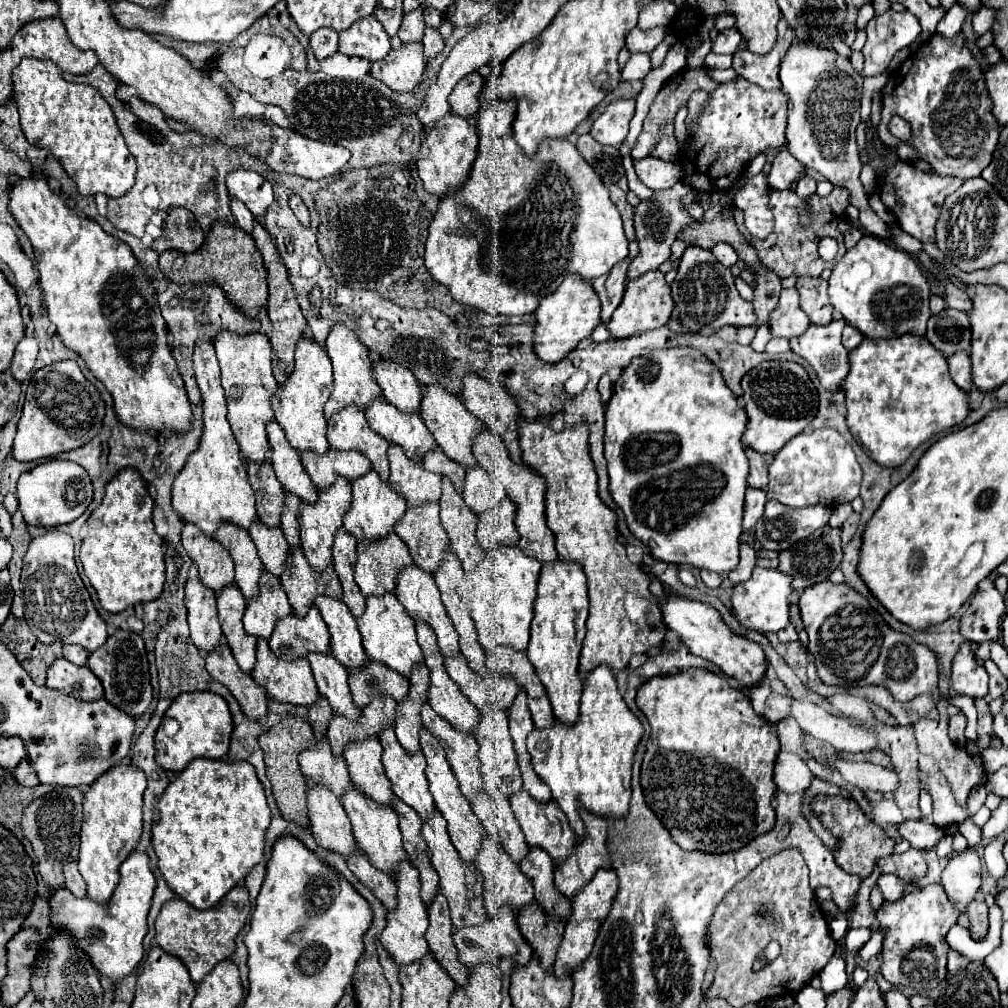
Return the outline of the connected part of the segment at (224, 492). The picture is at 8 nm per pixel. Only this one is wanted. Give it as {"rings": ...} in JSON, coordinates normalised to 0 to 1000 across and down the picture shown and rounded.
{"rings":[[[206,334],[194,338],[192,370],[202,400],[202,428],[196,445],[185,455],[185,461],[173,475],[171,503],[177,507],[179,515],[194,519],[206,533],[212,533],[216,519],[220,517],[230,517],[236,523],[246,525],[254,513],[254,501],[242,453],[238,451],[238,443],[234,443],[234,436],[224,416],[224,394],[218,382],[218,364],[210,336]]]}

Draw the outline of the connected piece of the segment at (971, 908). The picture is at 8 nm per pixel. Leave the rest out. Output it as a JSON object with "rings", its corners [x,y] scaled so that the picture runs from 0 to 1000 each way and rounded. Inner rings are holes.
{"rings":[[[964,894],[958,900],[958,908],[960,908],[960,914],[962,914],[962,922],[964,922],[966,932],[976,934],[978,928],[980,928],[980,900],[978,900],[978,896]]]}

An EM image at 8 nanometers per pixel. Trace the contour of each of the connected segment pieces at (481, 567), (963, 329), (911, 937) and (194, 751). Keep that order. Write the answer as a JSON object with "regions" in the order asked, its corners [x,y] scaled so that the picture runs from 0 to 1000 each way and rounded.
{"regions":[[[[514,539],[508,543],[490,541],[480,547],[480,555],[472,561],[472,566],[460,570],[460,594],[482,648],[492,640],[506,640],[514,646],[522,646],[536,563],[536,557],[520,551]]],[[[938,305],[921,318],[919,336],[938,354],[962,346],[962,320],[958,309]]],[[[921,878],[921,882],[905,884],[889,896],[875,896],[875,900],[869,904],[873,920],[881,922],[875,939],[875,969],[887,979],[903,979],[913,987],[929,981],[940,967],[938,926],[952,908],[954,906],[940,896],[940,888],[937,888],[937,880],[933,878]]],[[[181,688],[173,693],[173,697],[163,707],[159,723],[155,725],[155,757],[167,765],[181,765],[190,753],[206,751],[206,753],[222,753],[226,749],[228,731],[230,731],[230,709],[226,697],[214,688]]]]}

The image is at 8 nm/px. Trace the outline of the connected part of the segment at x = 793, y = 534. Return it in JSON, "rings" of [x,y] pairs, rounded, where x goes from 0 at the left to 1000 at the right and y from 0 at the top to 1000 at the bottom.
{"rings":[[[764,495],[754,519],[750,519],[750,535],[758,545],[776,547],[786,543],[792,535],[806,531],[806,527],[821,521],[823,511],[825,505],[817,501],[786,505]]]}

